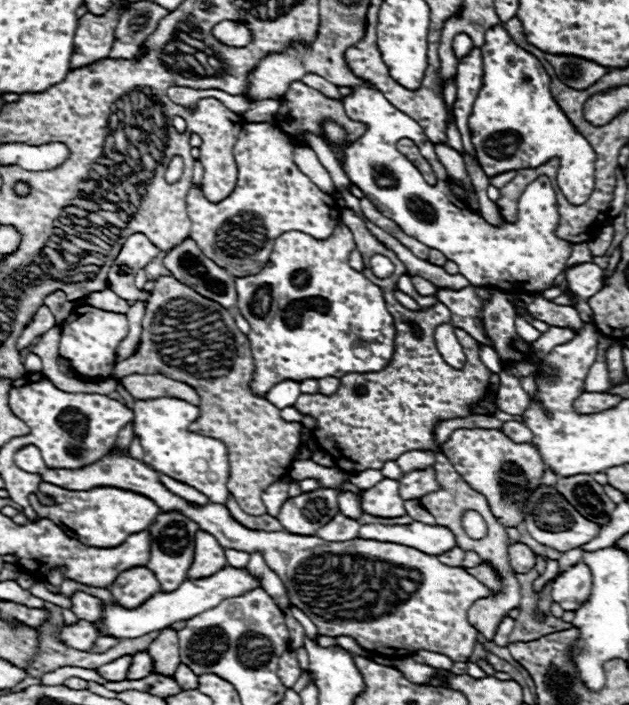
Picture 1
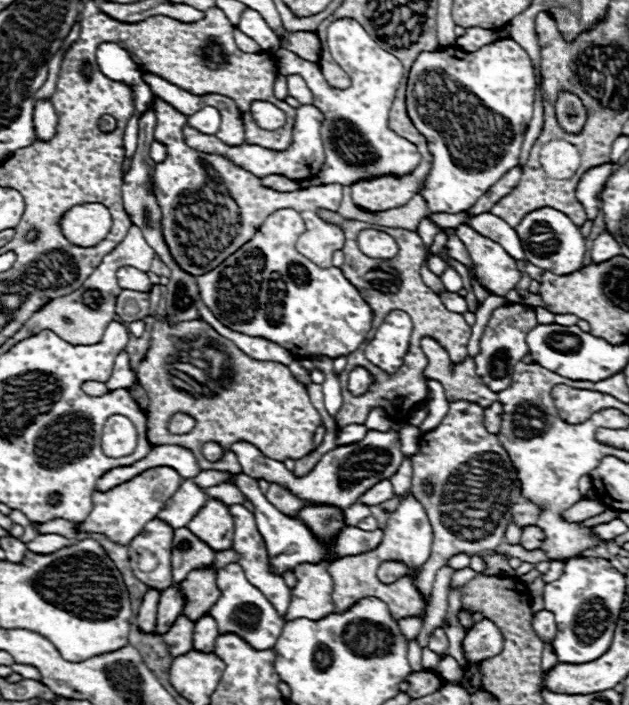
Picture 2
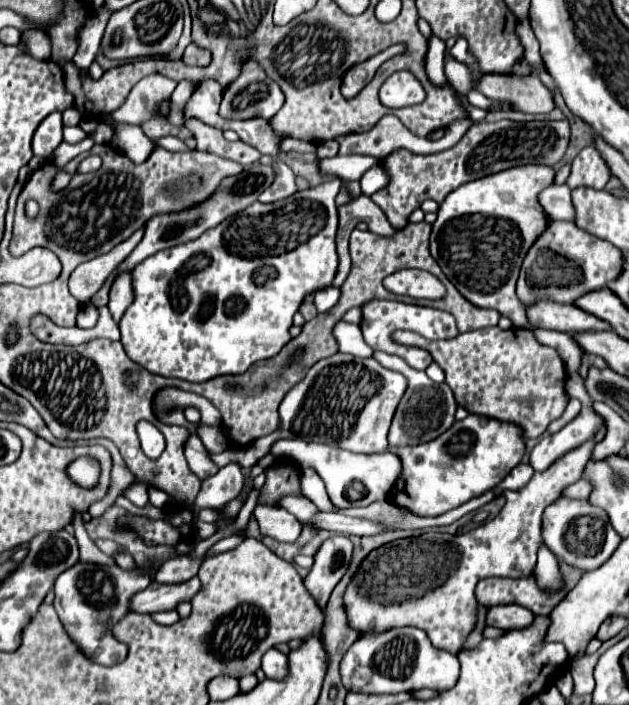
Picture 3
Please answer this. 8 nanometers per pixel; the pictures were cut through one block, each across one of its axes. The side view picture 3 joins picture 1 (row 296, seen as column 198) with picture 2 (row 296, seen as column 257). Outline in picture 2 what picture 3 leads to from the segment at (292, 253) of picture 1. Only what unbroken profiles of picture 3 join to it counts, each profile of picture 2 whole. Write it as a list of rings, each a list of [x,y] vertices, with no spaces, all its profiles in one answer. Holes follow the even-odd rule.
[[[278,210],[266,218],[266,224],[256,232],[250,244],[244,244],[230,260],[224,260],[218,268],[198,276],[198,286],[202,288],[202,302],[208,310],[230,330],[270,340],[284,350],[288,350],[294,358],[304,360],[308,356],[320,354],[328,358],[348,356],[360,348],[366,340],[366,334],[372,328],[372,308],[360,296],[358,288],[350,284],[350,280],[342,274],[340,268],[318,268],[302,254],[296,252],[294,242],[304,232],[304,220],[294,210]]]

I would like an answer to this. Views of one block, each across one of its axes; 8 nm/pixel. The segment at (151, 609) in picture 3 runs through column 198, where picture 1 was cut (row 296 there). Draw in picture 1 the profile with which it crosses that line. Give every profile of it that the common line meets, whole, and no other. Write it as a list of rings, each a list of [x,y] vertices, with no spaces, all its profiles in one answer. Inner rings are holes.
[[[584,262],[584,264],[576,264],[572,268],[566,268],[564,274],[568,280],[568,288],[580,296],[580,304],[576,306],[576,310],[580,312],[584,322],[590,322],[592,312],[590,312],[586,300],[602,288],[604,270],[600,266],[596,266],[594,262]]]

